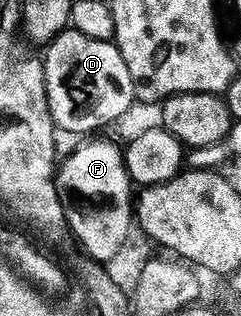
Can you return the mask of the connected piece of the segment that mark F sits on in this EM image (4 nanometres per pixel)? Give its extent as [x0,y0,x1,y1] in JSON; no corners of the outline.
[57,139,134,263]

